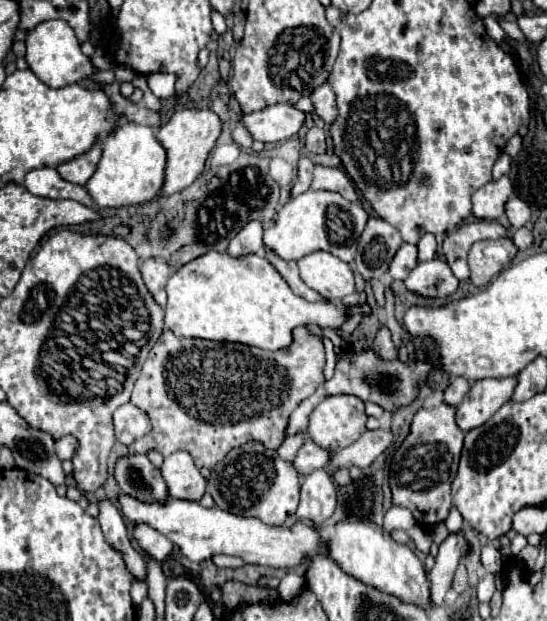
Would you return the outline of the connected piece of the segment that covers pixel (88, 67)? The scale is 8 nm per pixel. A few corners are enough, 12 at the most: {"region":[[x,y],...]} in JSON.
{"region":[[65,20],[27,34],[25,60],[49,88],[115,82],[81,52]]}

